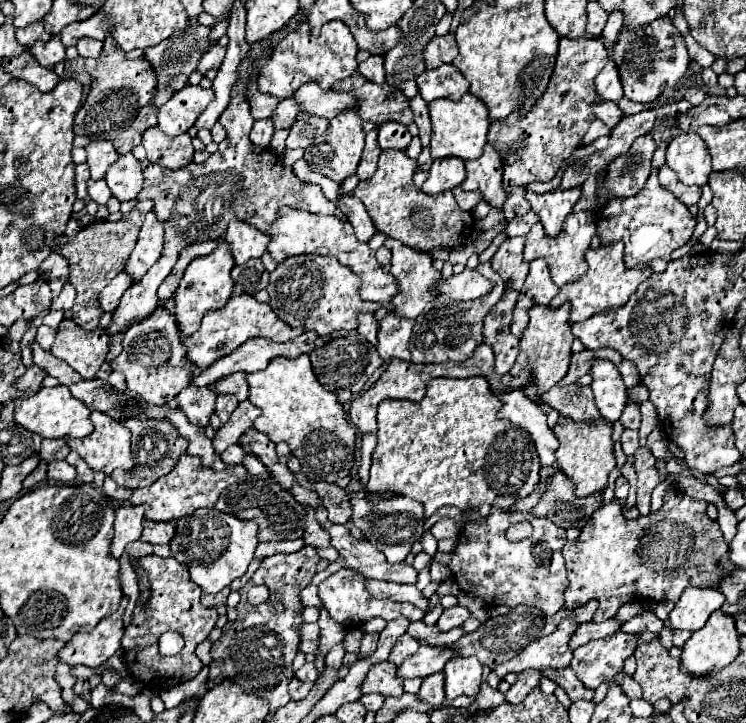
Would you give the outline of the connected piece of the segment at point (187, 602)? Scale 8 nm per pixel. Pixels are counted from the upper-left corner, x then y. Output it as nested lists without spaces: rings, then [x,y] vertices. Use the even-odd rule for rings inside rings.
[[[155,554],[137,558],[139,566],[149,574],[151,582],[151,598],[147,606],[135,606],[133,612],[133,622],[125,630],[121,646],[125,648],[125,662],[127,670],[133,678],[143,682],[145,688],[159,690],[159,680],[161,688],[175,686],[179,682],[193,680],[199,670],[203,668],[201,660],[195,656],[197,644],[207,640],[209,632],[213,630],[217,622],[217,610],[215,608],[205,608],[201,604],[201,588],[189,580],[189,570],[179,564],[175,558],[159,558]],[[167,630],[175,630],[185,638],[185,648],[177,656],[161,656],[157,642],[159,636]]]

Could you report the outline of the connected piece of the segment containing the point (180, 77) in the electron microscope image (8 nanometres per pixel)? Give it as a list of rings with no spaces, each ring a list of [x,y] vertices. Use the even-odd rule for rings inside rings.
[[[187,26],[183,30],[177,30],[161,44],[145,50],[145,58],[155,68],[159,90],[165,86],[171,86],[175,92],[185,88],[191,72],[203,56],[203,50],[207,46],[207,34],[207,26]]]

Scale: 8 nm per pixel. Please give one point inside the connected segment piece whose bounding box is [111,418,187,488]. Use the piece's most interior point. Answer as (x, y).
(156, 445)

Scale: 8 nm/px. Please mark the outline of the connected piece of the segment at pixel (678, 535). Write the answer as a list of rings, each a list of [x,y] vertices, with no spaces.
[[[669,488],[663,496],[663,508],[651,512],[647,516],[639,516],[635,520],[627,520],[621,514],[621,504],[611,500],[601,506],[593,520],[581,530],[581,536],[575,542],[567,542],[563,556],[567,562],[569,588],[565,590],[565,606],[573,608],[575,602],[585,604],[589,600],[597,600],[599,608],[595,612],[595,620],[603,622],[617,614],[617,610],[633,600],[653,600],[653,602],[677,602],[685,588],[689,586],[713,586],[721,580],[721,556],[729,550],[719,530],[719,524],[709,520],[707,502],[695,500],[681,492],[679,488]]]

